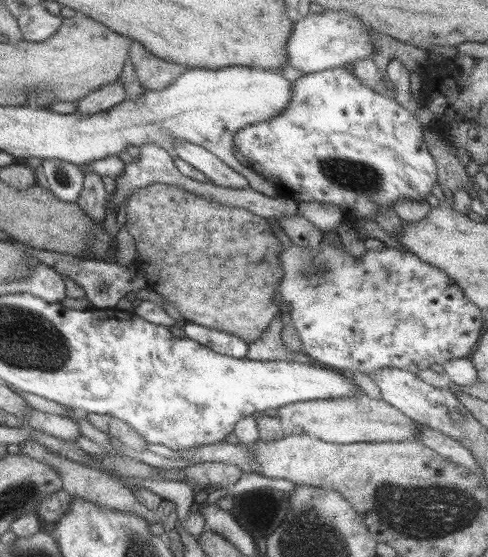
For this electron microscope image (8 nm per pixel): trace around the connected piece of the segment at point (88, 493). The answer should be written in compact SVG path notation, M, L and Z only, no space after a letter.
M25 441L25 443L21 443L19 447L20 451L31 457L31 459L37 459L37 461L41 461L41 463L53 467L62 479L62 489L67 491L69 495L81 497L81 499L91 501L91 503L95 503L95 505L99 505L99 507L105 507L105 509L113 509L112 511L126 512L127 514L135 515L149 525L157 522L156 514L152 513L147 507L144 507L140 503L140 500L133 496L131 489L121 484L121 482L117 482L117 479L113 476L108 476L89 466L75 463L63 456L57 456L56 453L45 449L45 447L37 443L37 441Z

